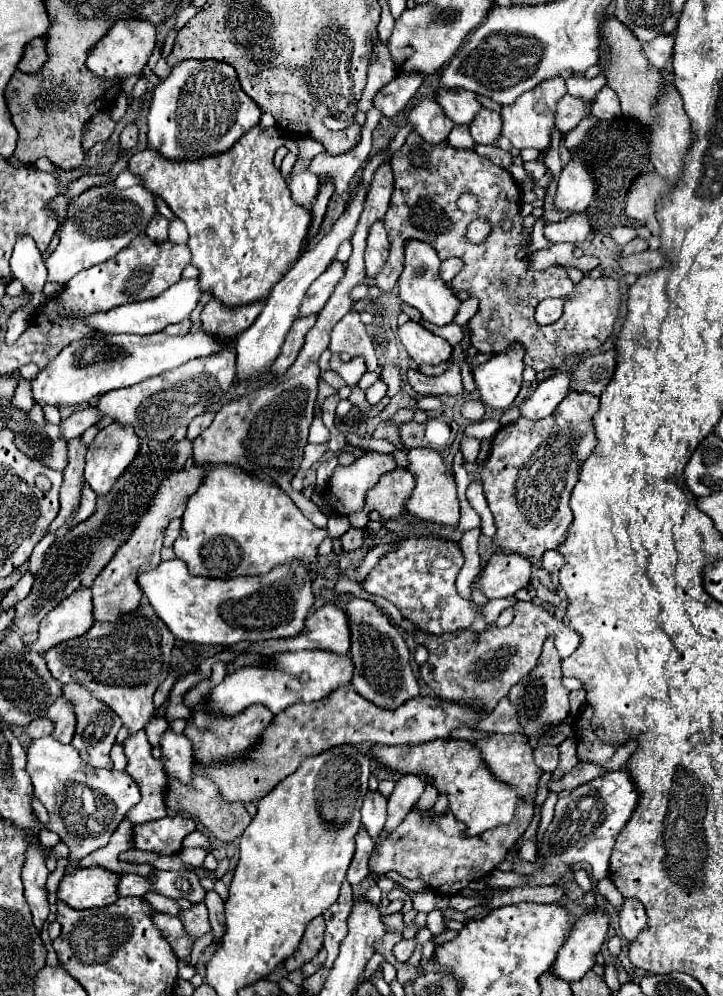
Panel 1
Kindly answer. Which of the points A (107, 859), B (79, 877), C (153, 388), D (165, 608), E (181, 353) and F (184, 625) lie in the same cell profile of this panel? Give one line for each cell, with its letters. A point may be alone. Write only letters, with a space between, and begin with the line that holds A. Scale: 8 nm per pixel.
A
B
C
D F
E

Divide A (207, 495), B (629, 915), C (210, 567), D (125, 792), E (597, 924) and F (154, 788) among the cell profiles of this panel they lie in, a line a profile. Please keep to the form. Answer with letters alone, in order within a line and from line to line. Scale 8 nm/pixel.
A C
B
D
E
F

